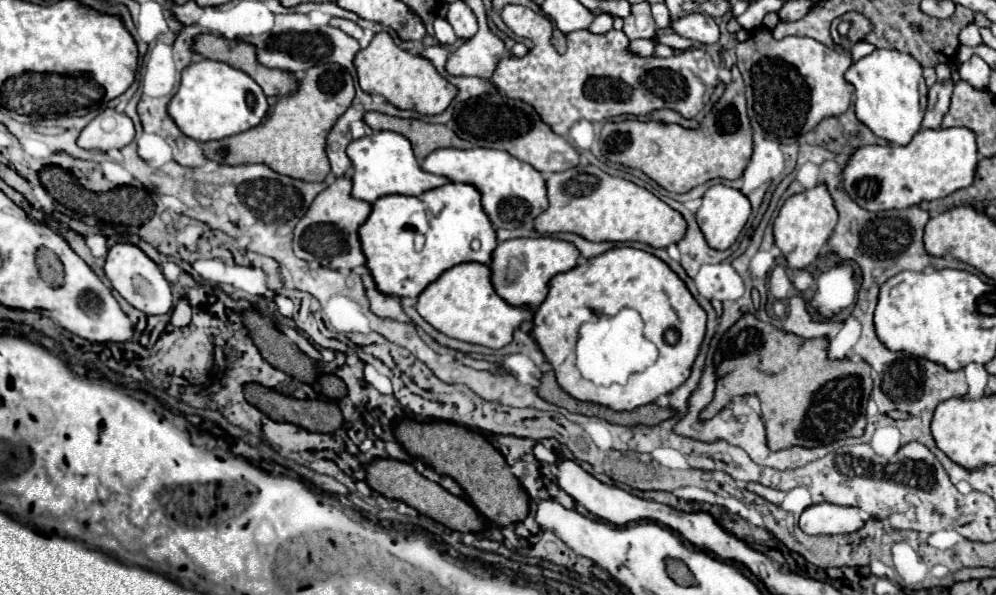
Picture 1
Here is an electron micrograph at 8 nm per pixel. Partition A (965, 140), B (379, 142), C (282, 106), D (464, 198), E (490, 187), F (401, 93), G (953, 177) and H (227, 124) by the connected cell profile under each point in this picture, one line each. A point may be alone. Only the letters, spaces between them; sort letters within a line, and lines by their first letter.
A G
B
C
D
E
F
H

